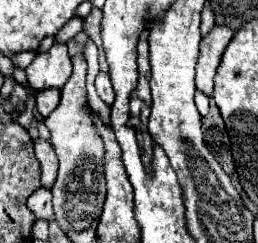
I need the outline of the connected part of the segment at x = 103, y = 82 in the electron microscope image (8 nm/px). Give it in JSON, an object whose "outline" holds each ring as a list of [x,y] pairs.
{"outline":[[[101,72],[101,74],[97,76],[97,80],[95,80],[95,88],[97,88],[99,98],[101,98],[107,106],[113,106],[113,102],[115,102],[115,94],[113,94],[113,86],[111,86],[111,80],[109,80],[107,74]]]}

